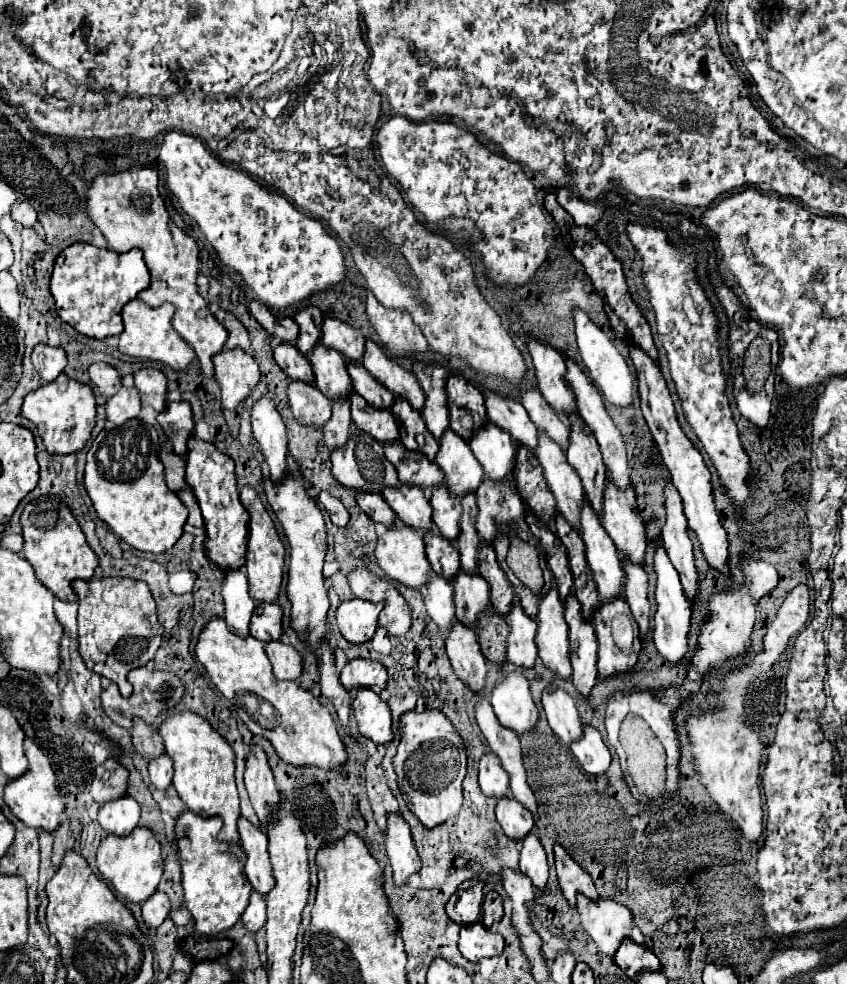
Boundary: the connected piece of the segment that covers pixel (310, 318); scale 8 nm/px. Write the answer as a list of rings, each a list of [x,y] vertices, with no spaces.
[[[305,307],[301,311],[297,311],[293,315],[295,323],[299,325],[299,337],[295,341],[297,349],[301,353],[307,355],[307,351],[313,349],[313,345],[319,341],[321,337],[321,323],[323,323],[323,315],[319,311],[319,307]]]

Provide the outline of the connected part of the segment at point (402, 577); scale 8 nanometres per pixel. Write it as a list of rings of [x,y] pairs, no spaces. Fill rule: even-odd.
[[[395,519],[387,531],[377,537],[377,547],[375,547],[375,557],[381,569],[395,581],[413,587],[413,589],[423,589],[429,581],[429,561],[425,555],[425,541],[423,533],[417,529],[409,529],[409,525],[403,525],[401,519]]]

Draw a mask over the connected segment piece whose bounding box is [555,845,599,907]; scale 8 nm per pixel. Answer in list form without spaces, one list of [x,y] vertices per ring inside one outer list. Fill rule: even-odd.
[[[555,845],[555,867],[559,875],[559,885],[569,905],[575,907],[577,893],[585,893],[591,899],[599,897],[595,891],[593,879],[585,873],[585,869],[581,869],[581,865],[577,865],[577,861],[571,859],[571,855],[561,845]]]

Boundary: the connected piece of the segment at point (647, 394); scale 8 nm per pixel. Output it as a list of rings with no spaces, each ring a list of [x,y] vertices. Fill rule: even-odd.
[[[627,341],[627,347],[631,351],[631,361],[633,361],[635,371],[637,371],[637,387],[639,387],[643,417],[645,417],[649,429],[651,429],[651,435],[653,435],[659,451],[661,451],[663,463],[667,467],[667,471],[671,473],[671,481],[673,481],[673,485],[677,487],[677,491],[679,491],[679,495],[683,499],[689,529],[701,541],[701,547],[703,547],[703,553],[705,553],[709,565],[713,565],[723,575],[729,575],[729,567],[727,567],[727,533],[725,533],[725,529],[723,529],[723,525],[719,521],[719,515],[715,511],[715,505],[713,505],[711,473],[703,463],[701,453],[693,447],[693,443],[687,439],[687,435],[683,433],[683,429],[677,423],[675,409],[673,409],[673,399],[669,395],[669,389],[665,385],[665,379],[661,375],[659,365],[645,351],[641,351],[641,347],[637,347],[637,345],[633,345],[629,341]]]

